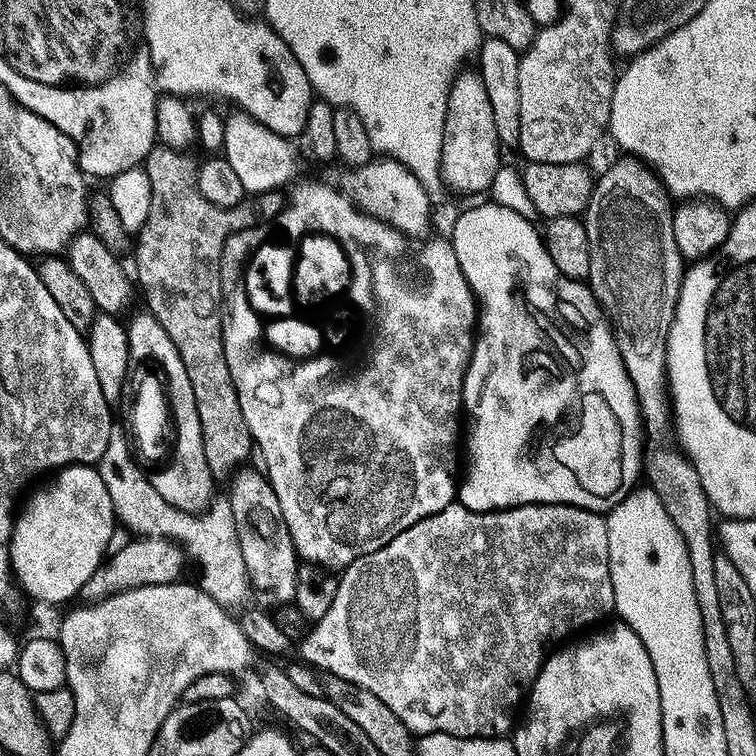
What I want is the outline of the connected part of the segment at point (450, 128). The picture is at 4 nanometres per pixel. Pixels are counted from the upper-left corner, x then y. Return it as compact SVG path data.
M464 70L452 81L452 89L448 95L446 118L444 119L444 133L440 147L440 179L445 189L456 192L487 193L491 186L495 172L502 165L500 152L502 145L498 134L494 130L494 113L490 110L490 94L486 94L486 82L482 82L479 71Z

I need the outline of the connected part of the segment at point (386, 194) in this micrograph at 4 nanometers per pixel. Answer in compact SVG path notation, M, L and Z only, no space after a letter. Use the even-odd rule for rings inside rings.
M371 158L356 168L348 168L345 173L338 181L338 187L360 211L391 228L397 228L409 238L424 238L429 235L428 227L432 224L434 204L429 200L428 191L422 186L422 182L414 178L409 168L396 160Z

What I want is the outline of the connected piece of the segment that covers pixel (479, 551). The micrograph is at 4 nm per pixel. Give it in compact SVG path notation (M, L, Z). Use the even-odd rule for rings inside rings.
M453 502L438 514L428 516L414 526L402 530L397 536L390 538L386 546L358 558L339 573L334 602L330 602L330 610L326 610L326 614L322 614L322 618L315 621L307 635L299 641L300 656L308 664L317 664L322 673L364 687L380 698L413 734L432 736L441 732L451 736L507 737L514 728L512 711L519 700L521 703L525 699L553 645L567 641L571 637L568 635L579 628L591 629L599 625L603 616L611 617L615 613L607 529L607 519L601 513L575 508L569 504L520 504L516 508L501 508L494 512L475 512L462 507L459 502Z

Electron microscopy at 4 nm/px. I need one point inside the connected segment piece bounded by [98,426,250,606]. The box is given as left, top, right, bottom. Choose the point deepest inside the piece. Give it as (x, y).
(211, 538)

